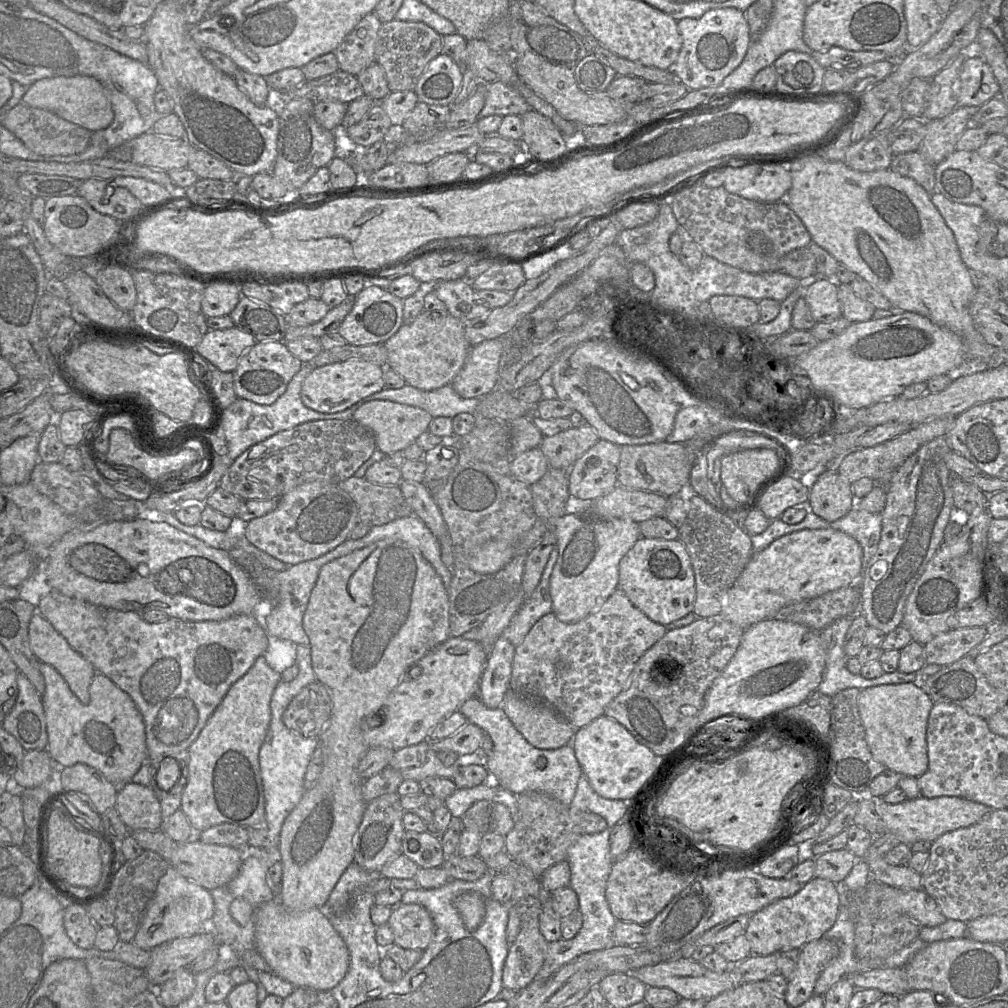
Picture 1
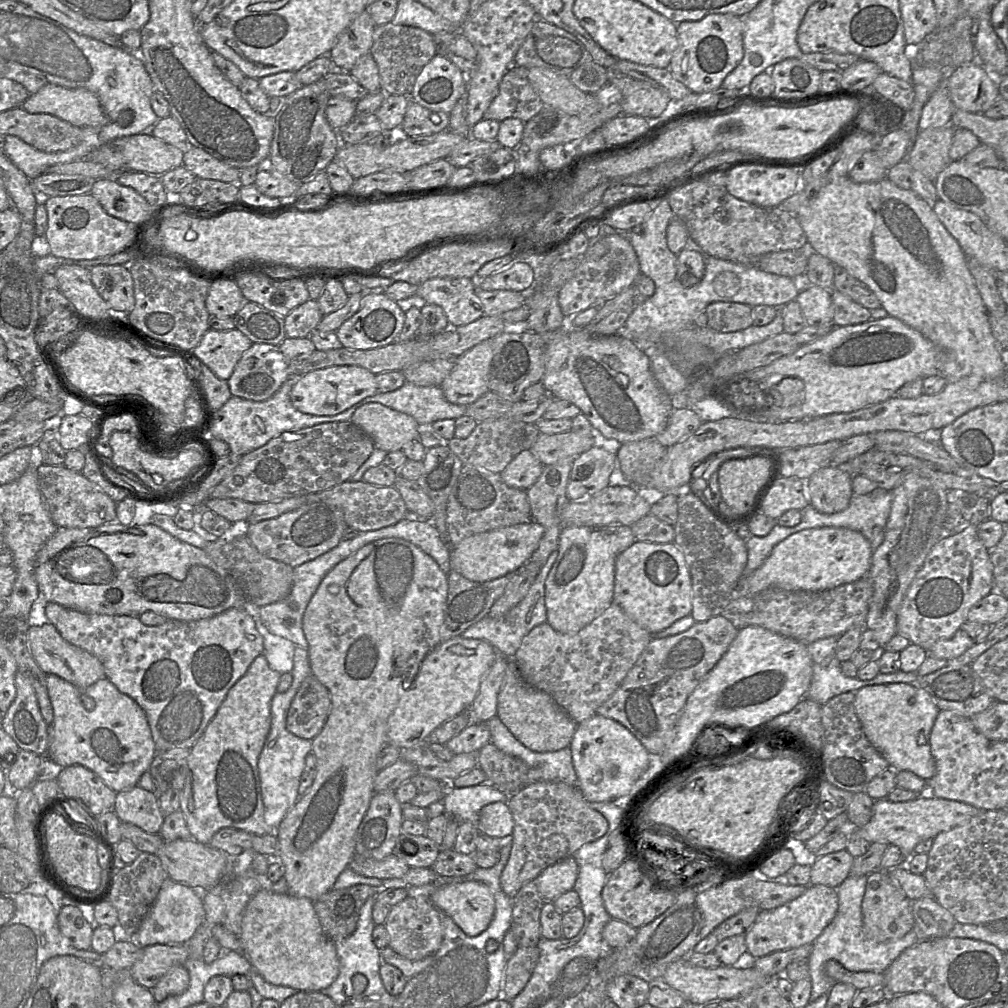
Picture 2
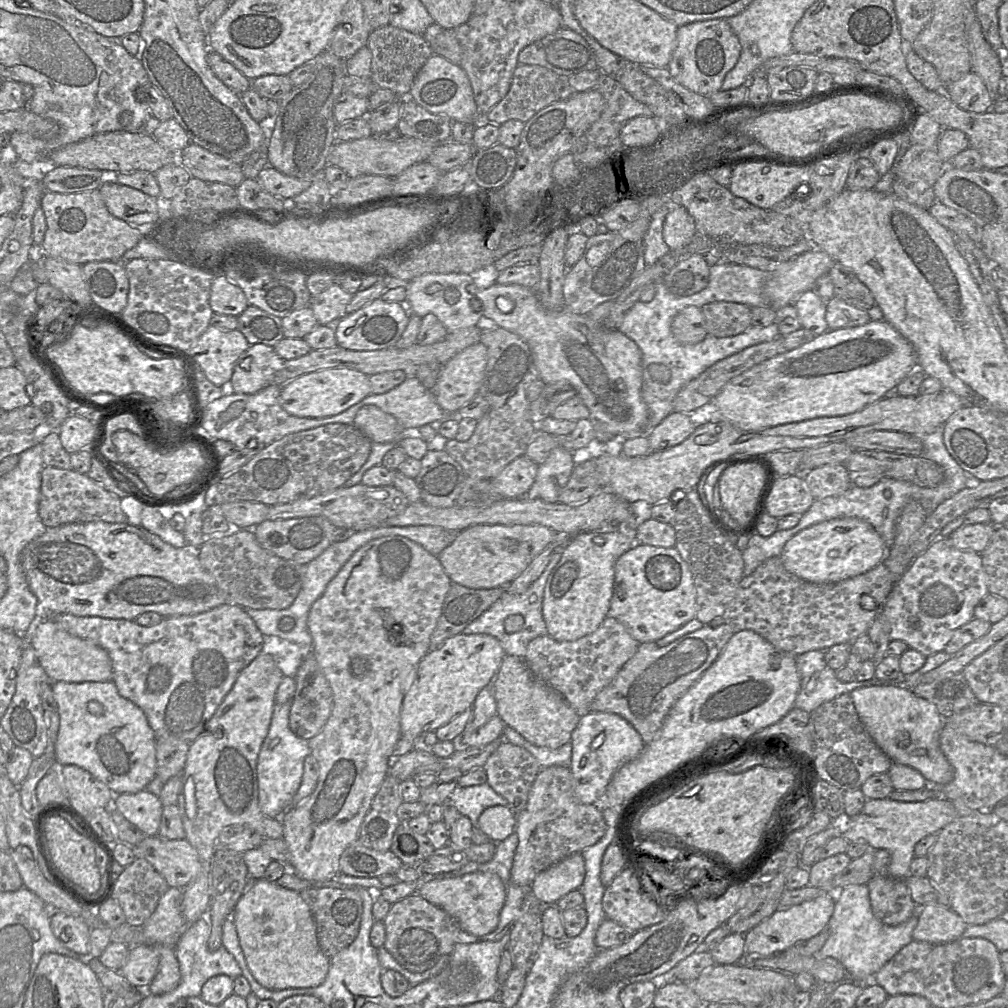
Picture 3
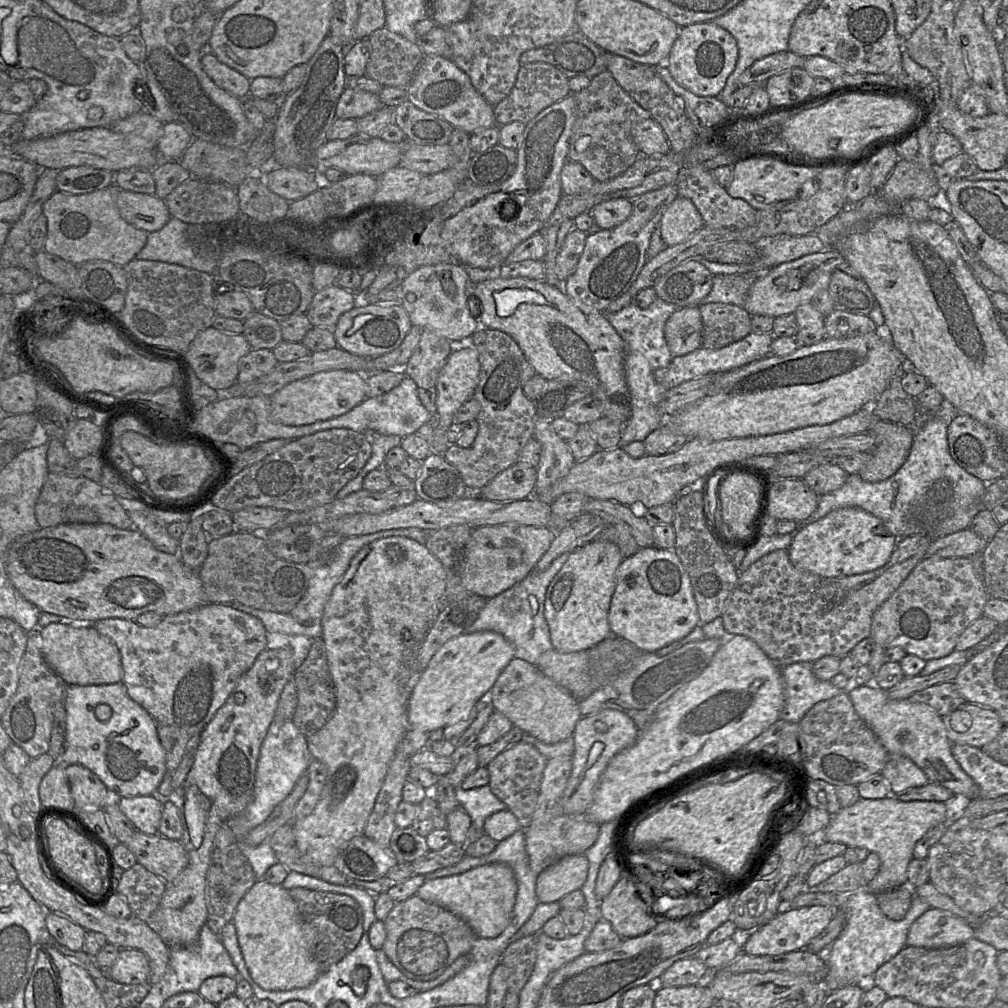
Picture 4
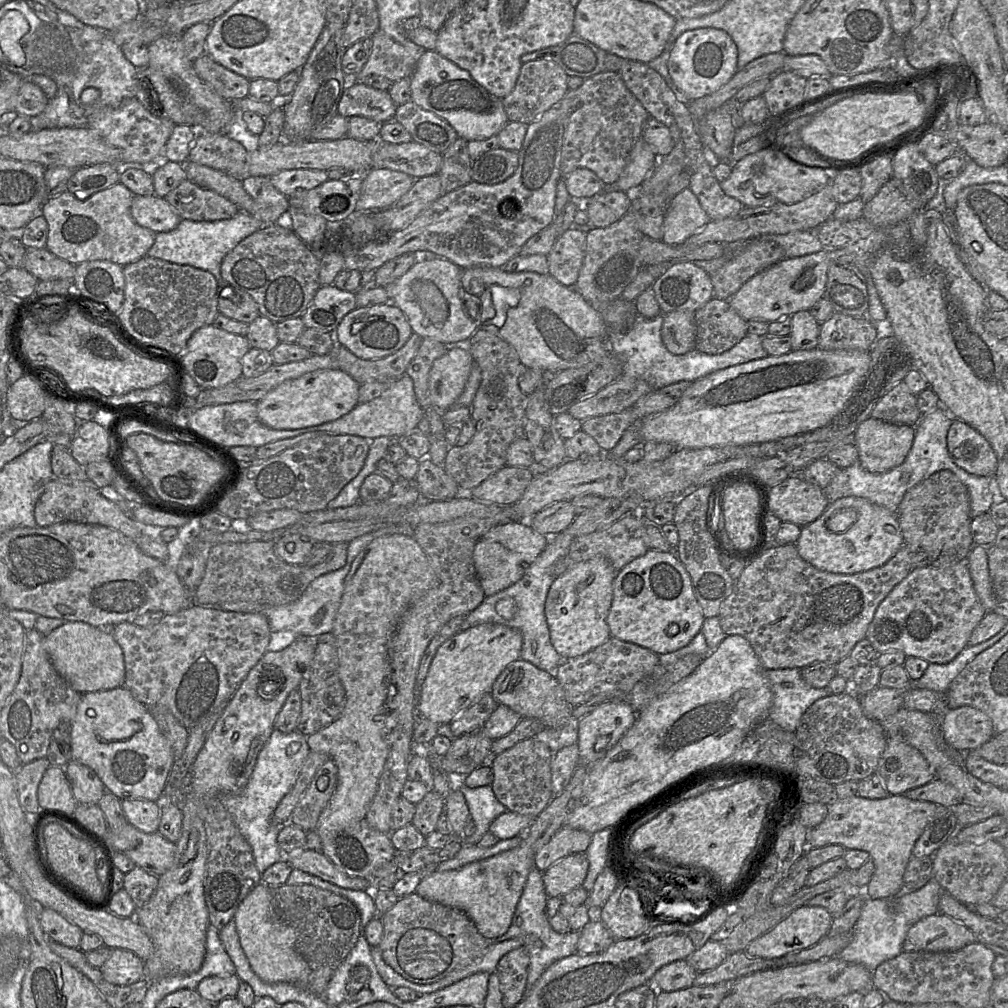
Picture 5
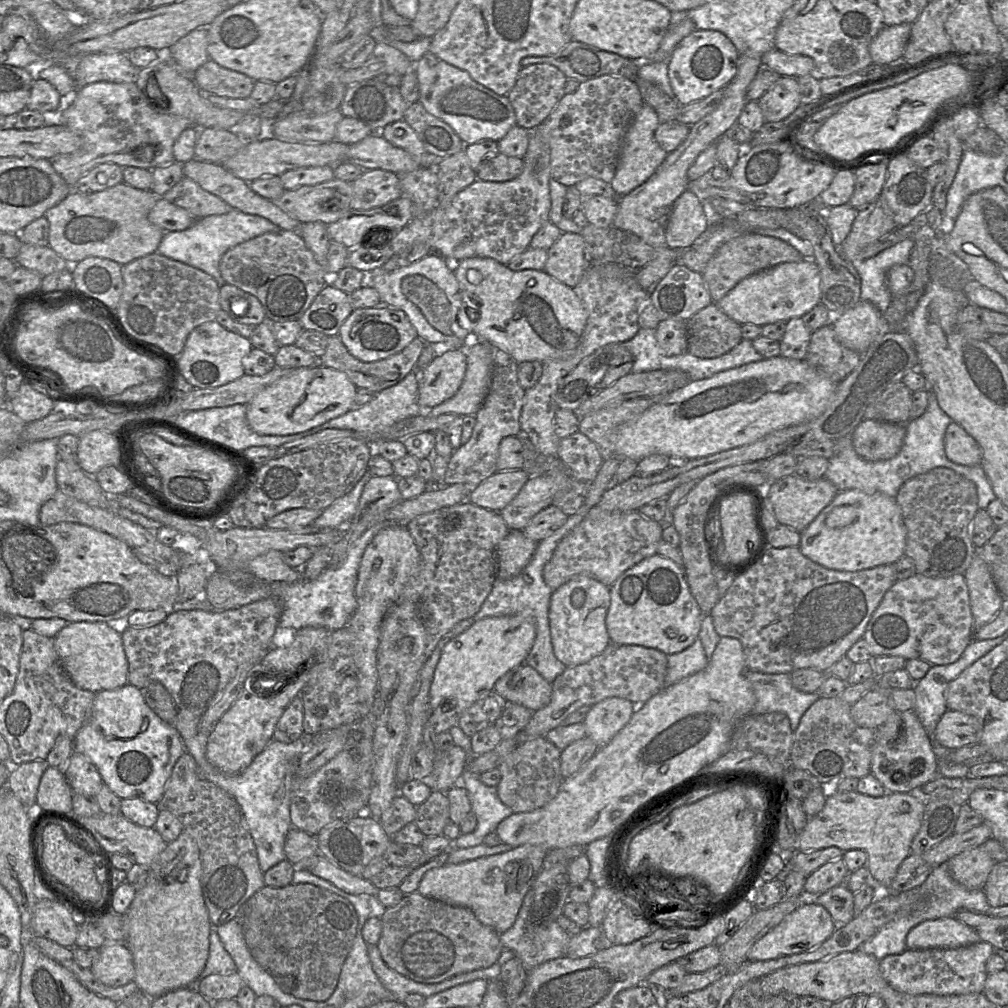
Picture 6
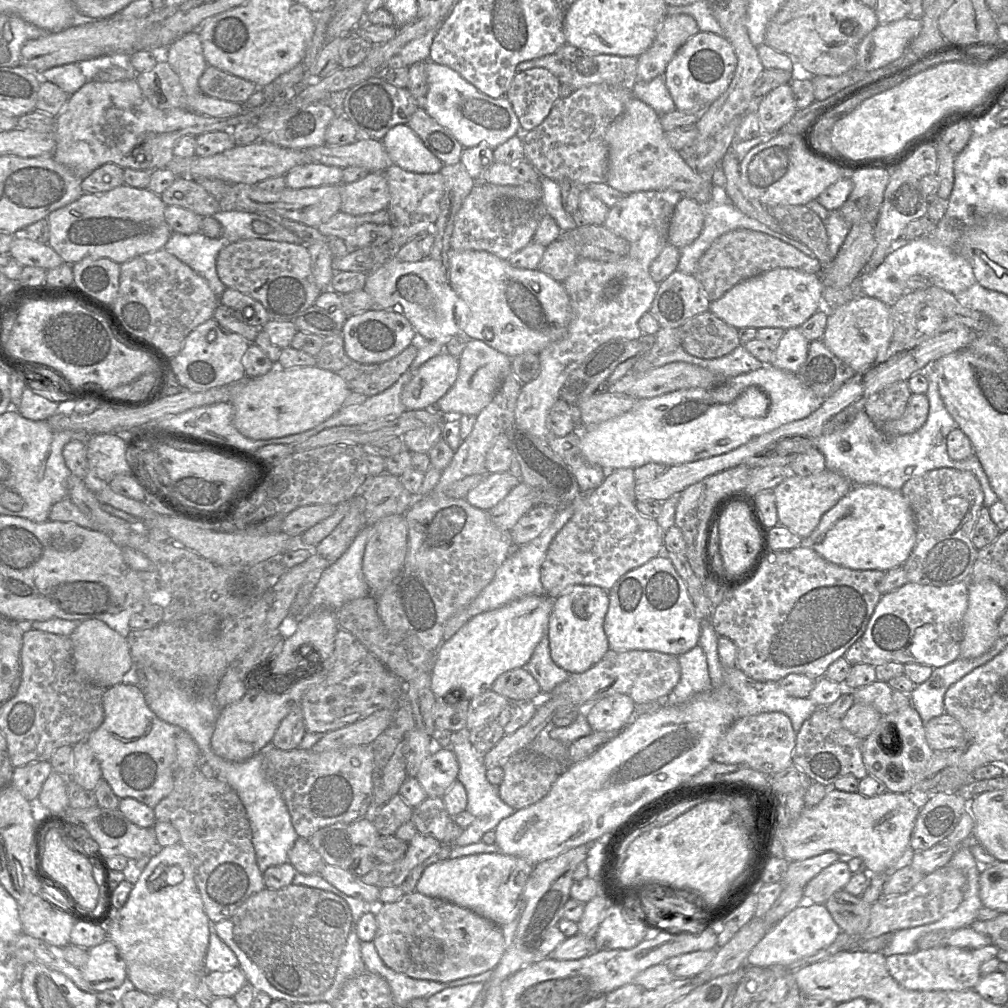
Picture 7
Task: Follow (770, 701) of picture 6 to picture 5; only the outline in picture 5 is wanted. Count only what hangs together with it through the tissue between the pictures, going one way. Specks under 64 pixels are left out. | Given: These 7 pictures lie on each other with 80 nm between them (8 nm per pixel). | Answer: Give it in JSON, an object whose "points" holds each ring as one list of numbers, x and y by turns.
{"points":[[801,668,764,670,772,692,767,719,781,728,795,732,803,713,816,700,830,694,828,687,814,688,801,676]]}

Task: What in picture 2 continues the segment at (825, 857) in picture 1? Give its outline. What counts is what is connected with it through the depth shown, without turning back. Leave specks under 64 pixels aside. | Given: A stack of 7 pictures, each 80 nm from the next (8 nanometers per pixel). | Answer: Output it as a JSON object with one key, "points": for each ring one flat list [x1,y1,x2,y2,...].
{"points":[[846,849,817,858,811,865,810,884,837,889,850,875,854,859]]}

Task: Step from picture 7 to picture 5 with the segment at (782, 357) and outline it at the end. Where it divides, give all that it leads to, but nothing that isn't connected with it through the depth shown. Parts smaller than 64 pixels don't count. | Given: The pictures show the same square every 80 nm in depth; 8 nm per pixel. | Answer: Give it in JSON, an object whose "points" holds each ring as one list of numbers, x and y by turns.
{"points":[[802,310,791,315,792,350,810,350,818,345,820,323,809,310]]}

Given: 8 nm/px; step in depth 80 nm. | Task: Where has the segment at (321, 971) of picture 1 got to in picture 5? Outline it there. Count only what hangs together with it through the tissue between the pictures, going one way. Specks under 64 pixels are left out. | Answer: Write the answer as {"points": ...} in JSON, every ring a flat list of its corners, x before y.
{"points":[[265,883,258,884,240,903,233,920,236,924,241,947,255,974,266,983,287,982,296,983,306,979,310,974,307,962,294,949,294,933,276,916,273,907,272,889]]}

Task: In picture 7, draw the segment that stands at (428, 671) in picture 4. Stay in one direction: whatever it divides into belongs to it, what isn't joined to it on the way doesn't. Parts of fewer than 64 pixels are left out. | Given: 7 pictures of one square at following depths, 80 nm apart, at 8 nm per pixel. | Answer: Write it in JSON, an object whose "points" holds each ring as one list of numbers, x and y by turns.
{"points":[[532,595,471,618,435,653,431,689,436,698,459,690,463,699,471,700,490,690,500,675,525,667,538,643,548,633,553,606,550,597]]}

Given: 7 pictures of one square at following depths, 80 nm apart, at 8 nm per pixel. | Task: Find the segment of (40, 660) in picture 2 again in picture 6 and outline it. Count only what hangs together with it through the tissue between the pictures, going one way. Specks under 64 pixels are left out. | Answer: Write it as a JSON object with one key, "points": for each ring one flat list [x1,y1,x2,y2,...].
{"points":[[70,622,53,640,63,669,78,688,97,693,128,683,128,661,121,634,106,622]]}

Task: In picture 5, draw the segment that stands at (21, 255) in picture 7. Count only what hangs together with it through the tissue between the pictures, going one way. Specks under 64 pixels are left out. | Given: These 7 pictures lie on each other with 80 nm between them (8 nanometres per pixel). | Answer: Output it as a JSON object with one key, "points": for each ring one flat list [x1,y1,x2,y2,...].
{"points":[[26,247,25,269,35,278,37,278,38,281,50,279,68,279,73,280,74,286,75,267,76,265,73,265,68,261,56,256,45,247,41,249]]}

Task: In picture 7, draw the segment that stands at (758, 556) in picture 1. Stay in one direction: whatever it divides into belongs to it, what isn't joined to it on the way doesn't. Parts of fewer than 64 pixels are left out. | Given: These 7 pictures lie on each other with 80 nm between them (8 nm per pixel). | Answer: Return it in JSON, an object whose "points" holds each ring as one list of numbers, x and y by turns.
{"points":[[876,484,853,485,835,506,821,518,817,528,805,539,803,547,812,549,823,559,853,570,881,570,887,572,903,565,916,543,916,523,908,500,900,490]]}

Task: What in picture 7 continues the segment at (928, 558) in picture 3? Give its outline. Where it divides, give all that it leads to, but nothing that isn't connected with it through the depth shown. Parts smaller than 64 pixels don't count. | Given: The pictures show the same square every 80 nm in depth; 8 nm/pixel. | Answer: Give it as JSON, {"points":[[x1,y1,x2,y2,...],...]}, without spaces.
{"points":[[907,582,882,595,865,632,860,637,864,662,874,667,898,662,926,664,932,668,945,666,960,656,963,617,968,606,968,582,946,586]]}

